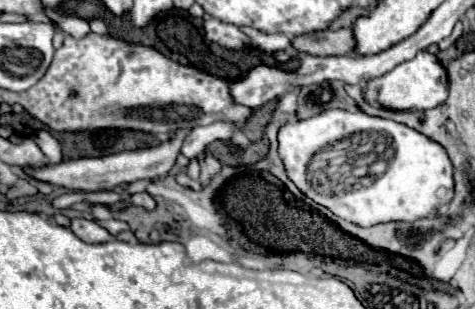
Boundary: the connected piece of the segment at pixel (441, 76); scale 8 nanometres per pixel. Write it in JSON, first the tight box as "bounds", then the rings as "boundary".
{"bounds":[365,51,449,111],"boundary":[[[419,51],[411,61],[397,65],[393,71],[371,79],[365,89],[365,99],[371,105],[399,109],[399,111],[425,111],[441,105],[449,95],[447,71],[439,59],[429,51]]]}

